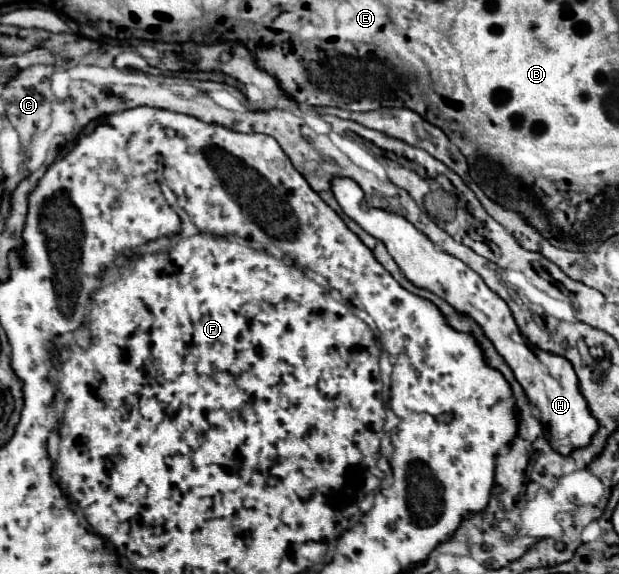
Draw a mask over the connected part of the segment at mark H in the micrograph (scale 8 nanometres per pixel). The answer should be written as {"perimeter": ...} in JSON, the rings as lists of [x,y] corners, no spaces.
{"perimeter":[[[335,177],[331,181],[331,191],[345,211],[355,223],[359,223],[367,233],[377,237],[385,243],[389,255],[395,259],[403,275],[417,287],[429,289],[435,295],[447,299],[457,311],[473,317],[485,335],[493,341],[495,349],[505,357],[509,367],[513,369],[517,381],[523,385],[529,401],[537,407],[544,432],[548,437],[551,447],[561,455],[571,455],[575,449],[583,449],[591,443],[591,437],[599,429],[599,421],[591,415],[591,409],[585,397],[579,391],[579,379],[569,359],[557,353],[543,351],[531,345],[519,331],[509,305],[487,287],[479,273],[467,267],[461,259],[441,251],[435,243],[423,235],[413,223],[405,217],[395,215],[385,209],[367,209],[365,195],[361,187],[349,177]]]}

